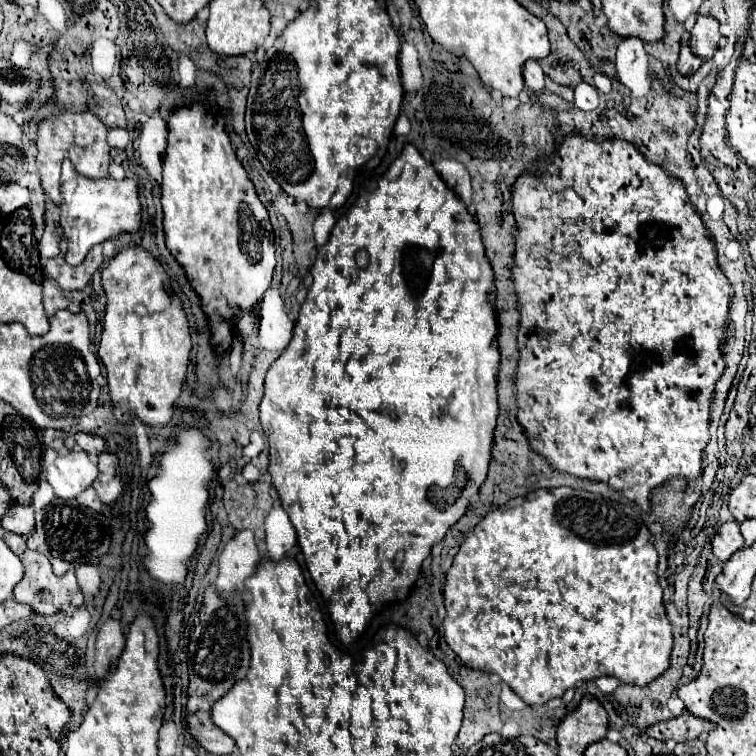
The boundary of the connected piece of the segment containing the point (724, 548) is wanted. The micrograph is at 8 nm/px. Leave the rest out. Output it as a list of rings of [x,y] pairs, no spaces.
[[[731,520],[731,522],[721,524],[713,536],[711,546],[713,546],[713,554],[721,562],[727,562],[737,550],[743,548],[743,536],[739,532],[739,522]]]

